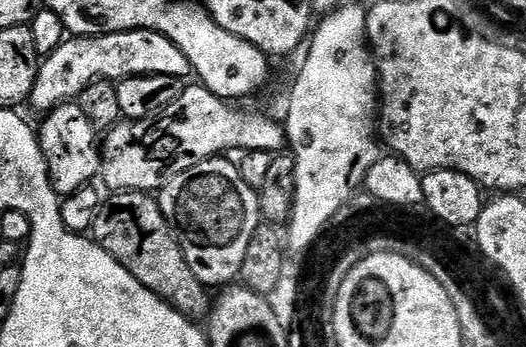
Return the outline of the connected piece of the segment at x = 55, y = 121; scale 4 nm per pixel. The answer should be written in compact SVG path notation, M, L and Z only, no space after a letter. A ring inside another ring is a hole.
M78 103L58 105L42 120L43 126L38 126L37 136L55 192L66 195L92 184L101 173L101 145L93 123L85 119L85 111L81 111Z

